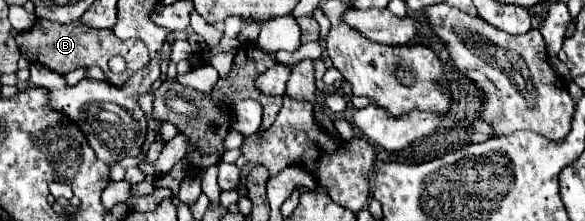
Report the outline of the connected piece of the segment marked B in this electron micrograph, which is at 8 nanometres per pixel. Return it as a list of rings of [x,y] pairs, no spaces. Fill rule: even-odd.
[[[36,19],[32,29],[16,35],[16,43],[22,51],[22,57],[26,57],[30,63],[40,63],[40,65],[44,65],[60,75],[66,75],[78,67],[98,65],[108,75],[110,83],[114,83],[114,85],[124,85],[124,81],[130,77],[130,73],[142,69],[150,61],[148,49],[142,41],[138,41],[138,39],[122,41],[110,29],[90,29],[90,27],[82,25],[80,21],[72,21],[72,23],[62,25],[62,23],[54,23],[54,21],[46,21],[46,19]],[[114,55],[120,55],[126,59],[124,73],[110,71],[108,61]]]

